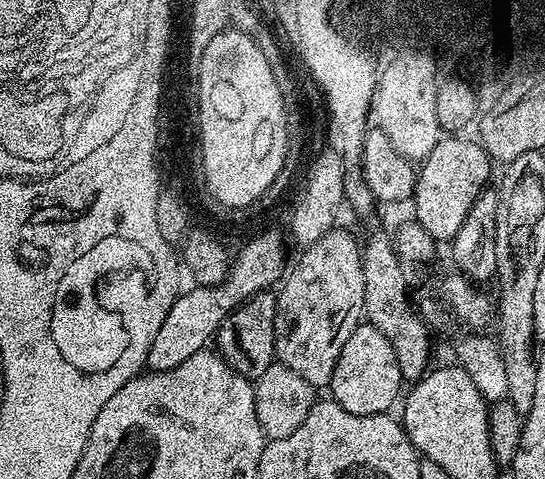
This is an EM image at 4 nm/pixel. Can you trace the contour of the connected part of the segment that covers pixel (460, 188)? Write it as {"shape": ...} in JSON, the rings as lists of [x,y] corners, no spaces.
{"shape":[[[455,134],[444,135],[417,168],[413,220],[436,242],[450,242],[457,230],[461,230],[461,222],[465,222],[469,206],[473,206],[473,202],[477,202],[477,198],[488,187],[487,179],[493,167],[493,161],[482,144],[474,139],[458,139],[461,138]]]}

